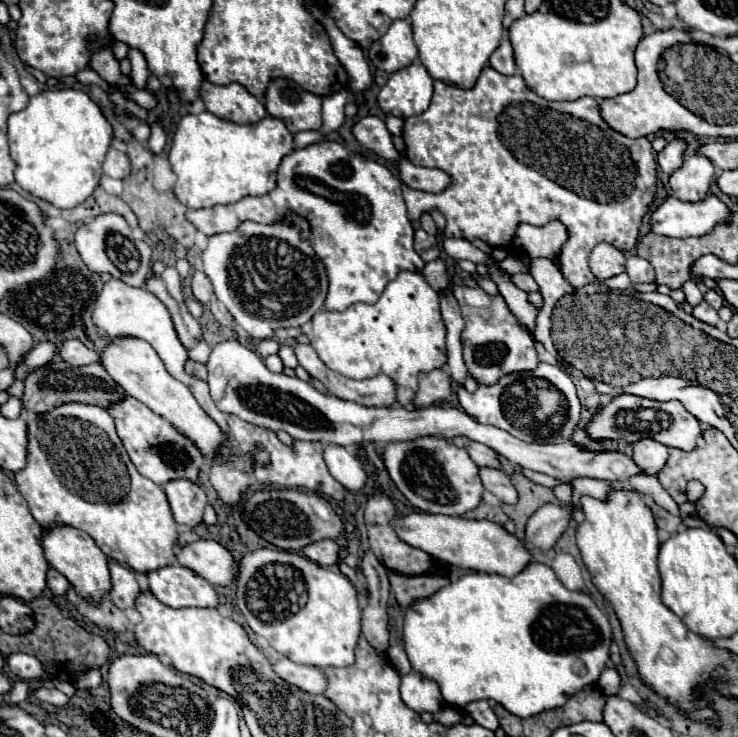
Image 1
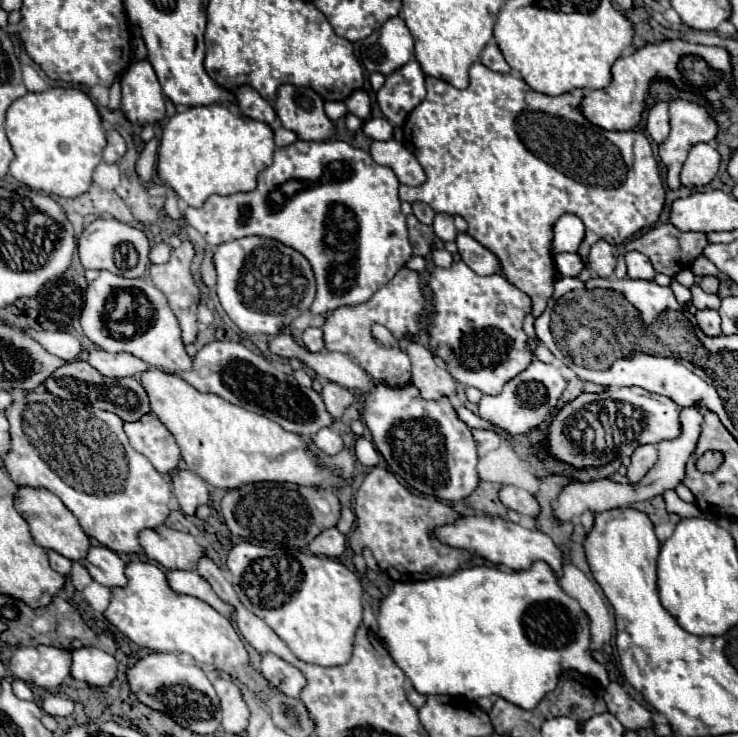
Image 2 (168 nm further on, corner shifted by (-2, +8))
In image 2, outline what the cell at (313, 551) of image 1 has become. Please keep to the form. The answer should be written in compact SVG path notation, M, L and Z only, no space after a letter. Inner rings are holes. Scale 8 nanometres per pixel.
M330 527L330 529L322 531L308 545L308 549L314 555L326 555L326 557L340 557L344 553L344 547L346 547L346 537L336 527Z

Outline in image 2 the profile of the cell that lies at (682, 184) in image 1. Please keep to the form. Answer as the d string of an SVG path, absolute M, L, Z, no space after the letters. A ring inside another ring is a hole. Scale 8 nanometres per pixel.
M698 143L690 149L688 159L684 161L680 181L684 187L704 187L718 173L720 153L708 143Z

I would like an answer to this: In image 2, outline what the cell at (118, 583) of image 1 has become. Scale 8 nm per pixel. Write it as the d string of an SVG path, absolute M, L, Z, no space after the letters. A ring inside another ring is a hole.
M92 545L88 555L82 559L82 565L88 569L94 581L102 583L104 587L122 587L126 585L124 567L126 563L108 547Z

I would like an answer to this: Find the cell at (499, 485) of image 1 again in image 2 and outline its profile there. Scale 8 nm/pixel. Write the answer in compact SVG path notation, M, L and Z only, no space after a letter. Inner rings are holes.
M506 485L500 493L500 501L508 507L508 509L514 509L516 513L524 515L524 517L530 517L530 519L536 519L540 515L540 505L538 501L534 499L534 495L530 495L528 491L524 489L518 489L514 485Z

